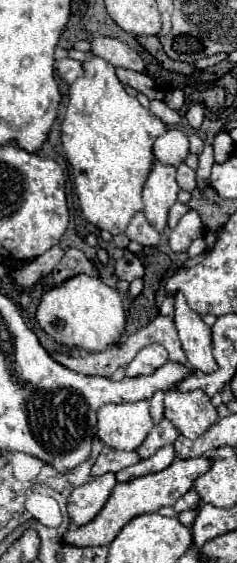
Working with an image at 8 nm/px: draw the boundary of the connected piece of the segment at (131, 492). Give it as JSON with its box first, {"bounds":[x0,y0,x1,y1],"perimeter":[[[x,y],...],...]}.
{"bounds":[64,457,210,547],"perimeter":[[[194,457],[194,459],[176,459],[170,467],[166,467],[164,471],[152,473],[152,475],[144,475],[126,483],[118,483],[108,499],[108,503],[102,507],[102,511],[86,525],[78,527],[78,529],[70,529],[64,537],[66,543],[76,545],[76,547],[90,547],[90,545],[110,545],[114,541],[114,537],[120,533],[120,529],[132,521],[136,515],[144,515],[144,513],[154,513],[164,505],[174,505],[182,495],[186,495],[186,491],[192,489],[194,479],[198,479],[198,475],[206,473],[210,469],[210,459],[208,457]]]}

